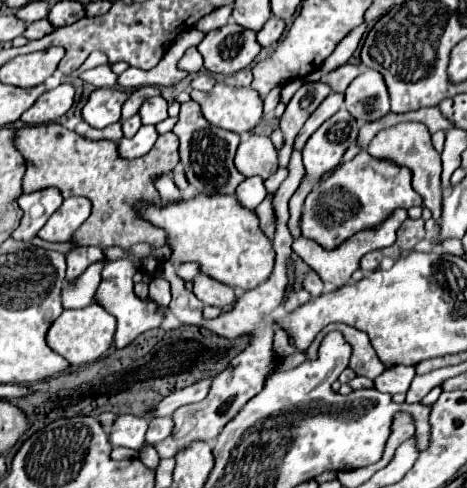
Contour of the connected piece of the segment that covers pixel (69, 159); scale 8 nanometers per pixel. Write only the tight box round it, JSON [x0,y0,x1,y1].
[17,124,179,248]

